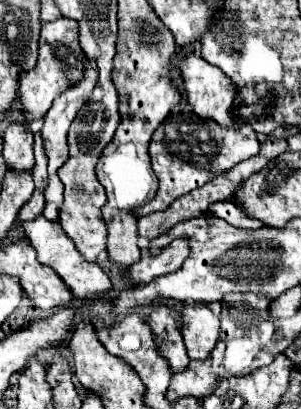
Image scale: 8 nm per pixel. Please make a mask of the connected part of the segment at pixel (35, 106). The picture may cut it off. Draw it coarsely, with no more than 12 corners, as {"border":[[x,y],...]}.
{"border":[[75,20],[41,26],[37,66],[19,78],[23,126],[81,82]]}

